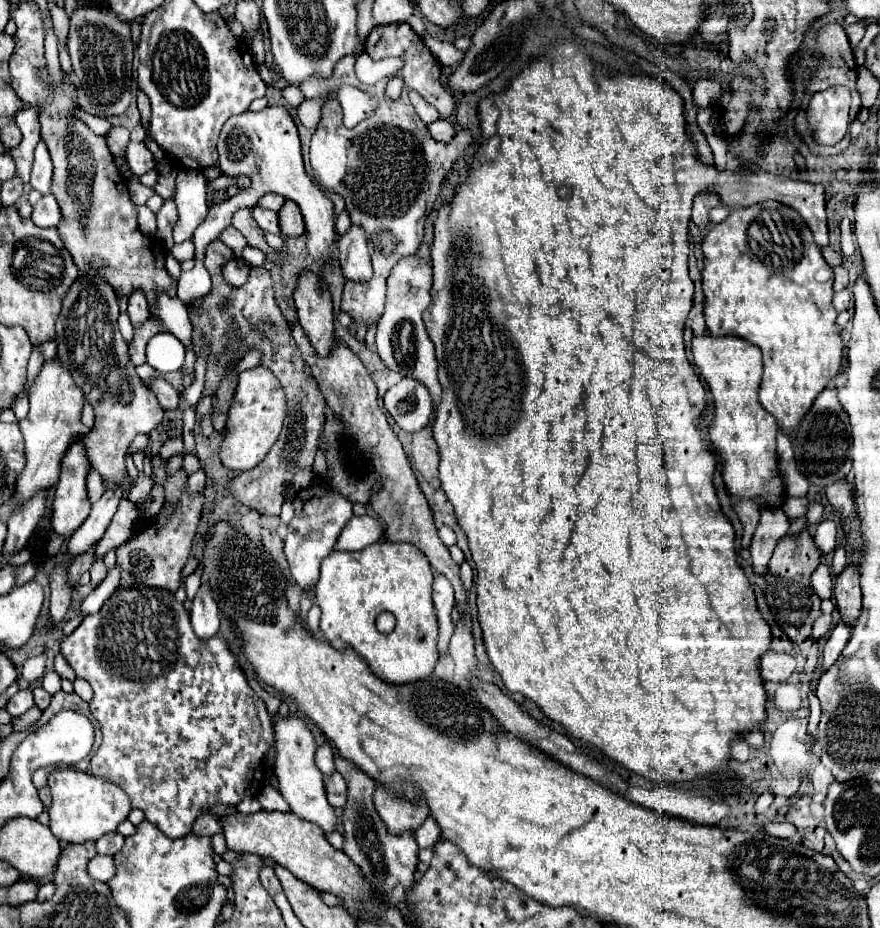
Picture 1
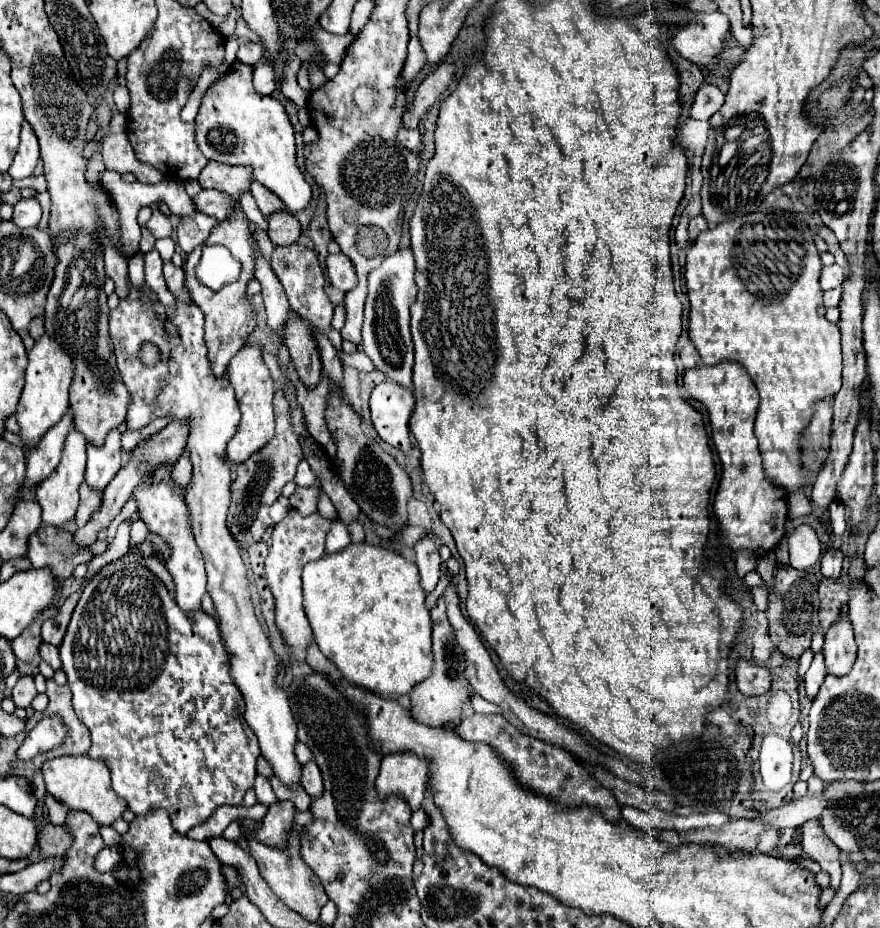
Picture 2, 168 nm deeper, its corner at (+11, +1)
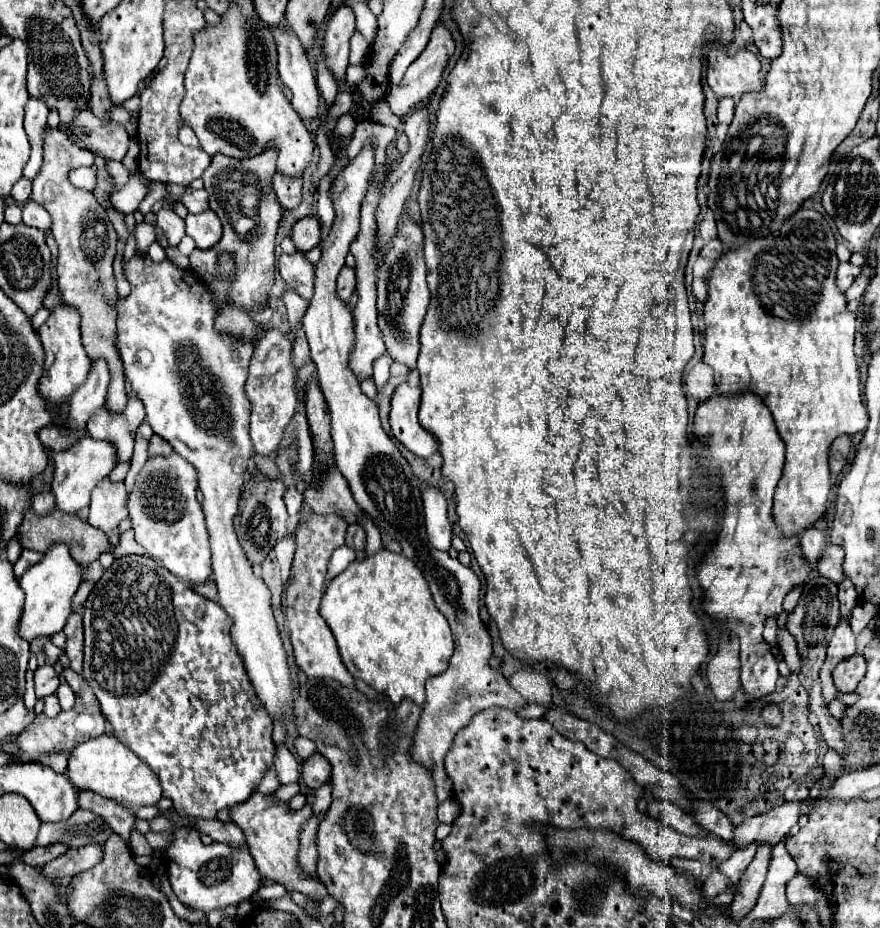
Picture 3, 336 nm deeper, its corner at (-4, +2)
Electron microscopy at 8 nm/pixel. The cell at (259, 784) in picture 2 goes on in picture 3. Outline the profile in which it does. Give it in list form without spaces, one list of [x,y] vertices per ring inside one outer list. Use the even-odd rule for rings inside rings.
[[[286,744],[276,746],[276,756],[274,756],[274,768],[278,772],[280,784],[292,784],[298,782],[298,760],[296,756],[286,748]]]

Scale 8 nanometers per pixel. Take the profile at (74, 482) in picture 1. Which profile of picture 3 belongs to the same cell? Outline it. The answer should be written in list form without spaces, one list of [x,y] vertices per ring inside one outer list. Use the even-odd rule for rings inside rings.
[[[90,436],[78,440],[72,448],[58,452],[52,458],[56,462],[56,470],[54,470],[54,478],[52,478],[52,492],[56,494],[58,508],[64,512],[70,512],[70,514],[76,514],[80,508],[86,508],[90,504],[92,490],[118,464],[116,446],[110,440],[94,440]]]

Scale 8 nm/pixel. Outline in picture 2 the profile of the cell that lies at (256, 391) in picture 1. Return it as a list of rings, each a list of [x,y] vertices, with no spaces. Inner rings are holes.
[[[243,347],[229,363],[227,367],[227,377],[235,389],[235,397],[241,409],[241,423],[237,433],[227,445],[227,459],[233,463],[241,463],[249,459],[255,451],[259,451],[275,431],[275,413],[273,413],[273,393],[275,393],[275,383],[269,375],[267,365],[263,363],[261,349],[259,347]]]

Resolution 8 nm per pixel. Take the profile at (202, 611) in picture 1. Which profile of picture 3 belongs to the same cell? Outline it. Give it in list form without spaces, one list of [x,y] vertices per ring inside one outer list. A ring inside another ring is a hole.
[[[172,452],[170,456],[152,456],[146,460],[126,500],[136,542],[150,558],[158,560],[180,580],[190,584],[202,584],[212,576],[212,554],[204,526],[204,512],[196,500],[196,490],[196,468],[180,454]]]

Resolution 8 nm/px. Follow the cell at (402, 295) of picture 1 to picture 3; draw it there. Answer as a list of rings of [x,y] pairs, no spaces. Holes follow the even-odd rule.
[[[404,216],[398,224],[398,232],[392,246],[384,254],[384,262],[378,268],[378,326],[384,334],[386,352],[396,360],[406,364],[410,370],[416,368],[418,358],[418,332],[430,302],[430,290],[426,286],[426,262],[424,262],[424,234],[414,218]]]

